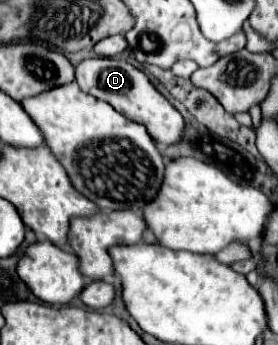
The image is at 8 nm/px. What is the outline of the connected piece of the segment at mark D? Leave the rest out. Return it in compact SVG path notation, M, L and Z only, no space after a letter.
M119 58L83 60L75 68L75 80L83 92L87 92L99 100L105 100L117 112L127 116L129 120L143 124L159 146L171 146L171 144L181 142L181 138L185 134L183 116L171 106L171 102L163 94L157 92L157 88L151 84L147 74L143 70L135 68L133 64L129 64L127 60L119 60Z

